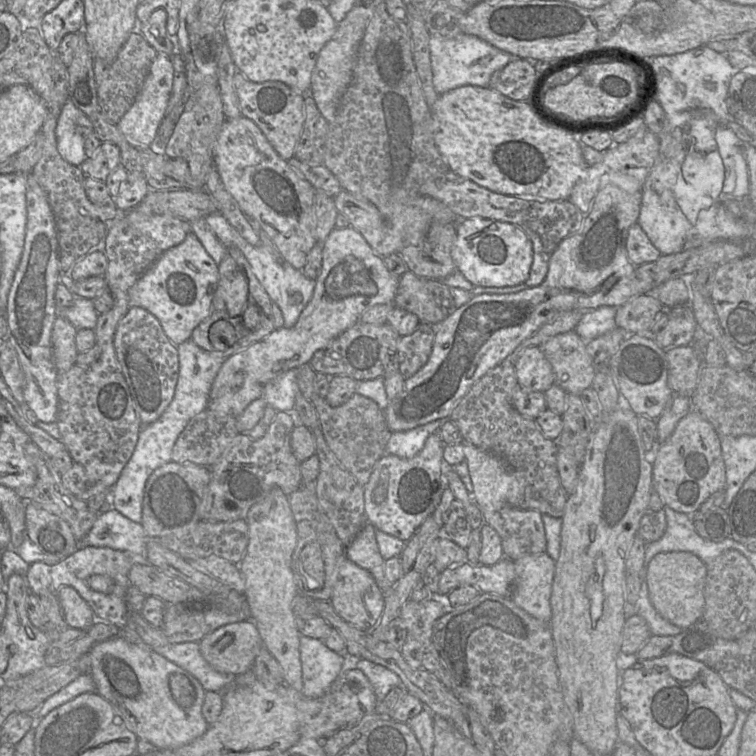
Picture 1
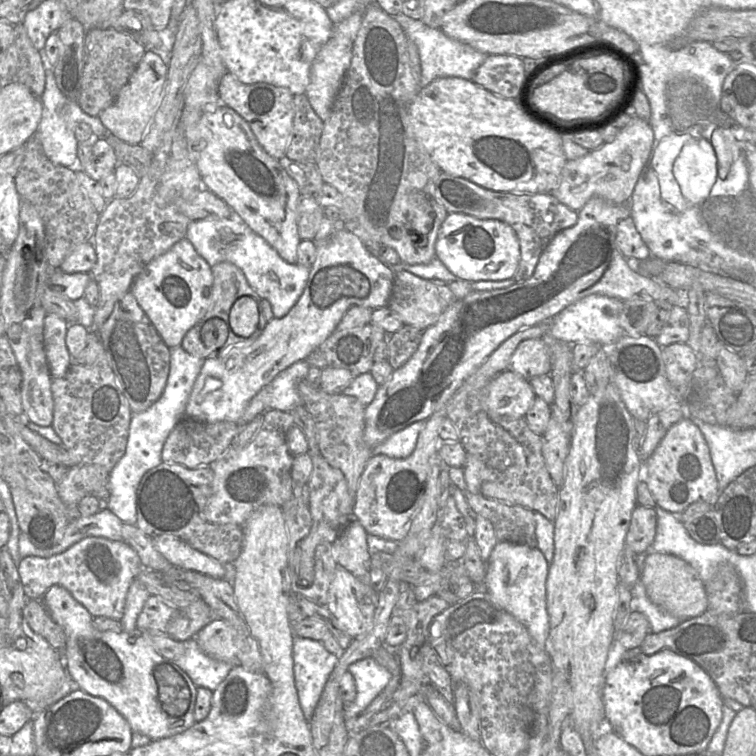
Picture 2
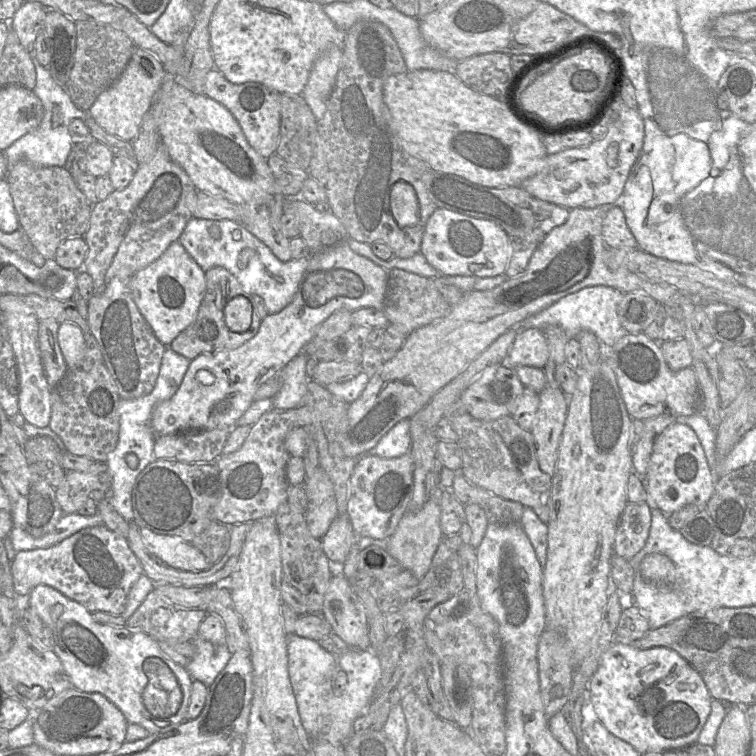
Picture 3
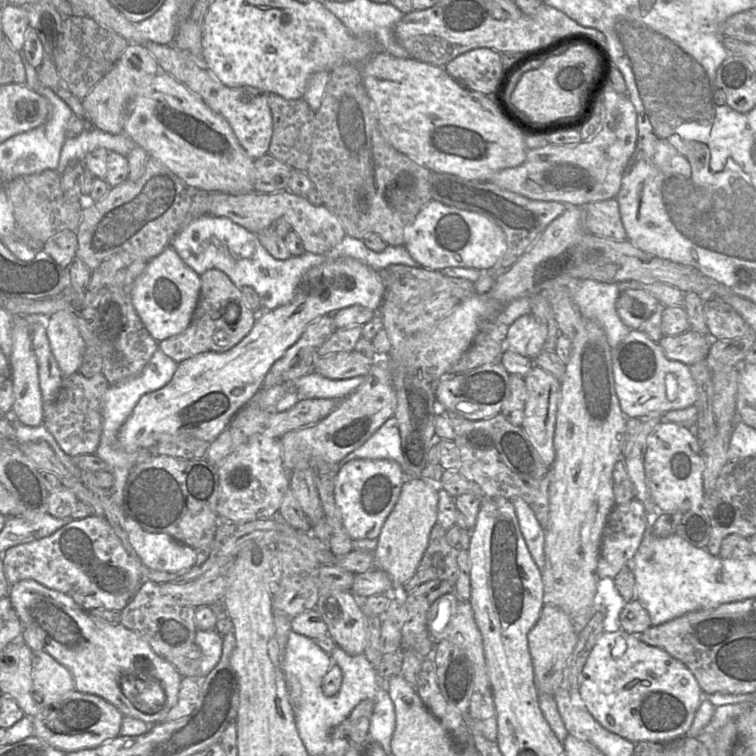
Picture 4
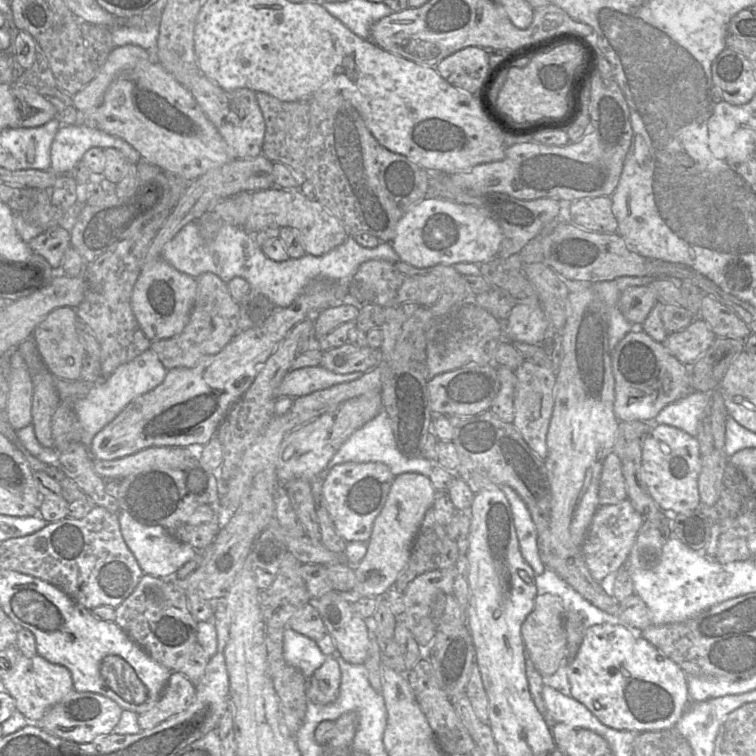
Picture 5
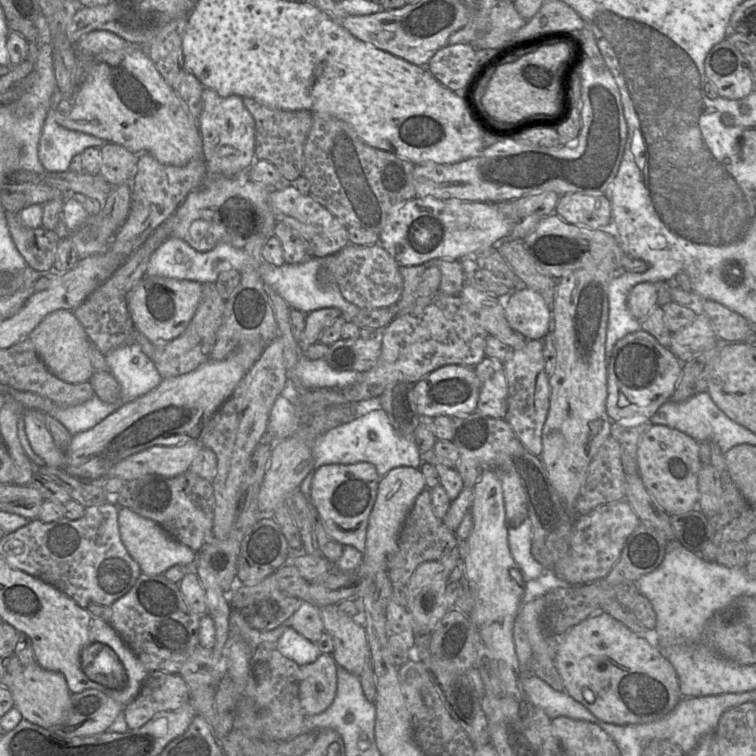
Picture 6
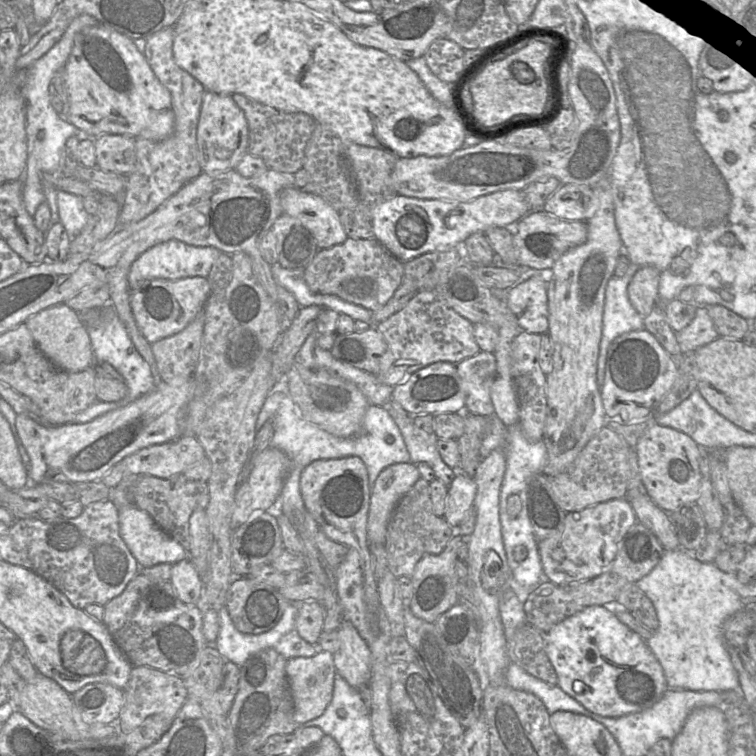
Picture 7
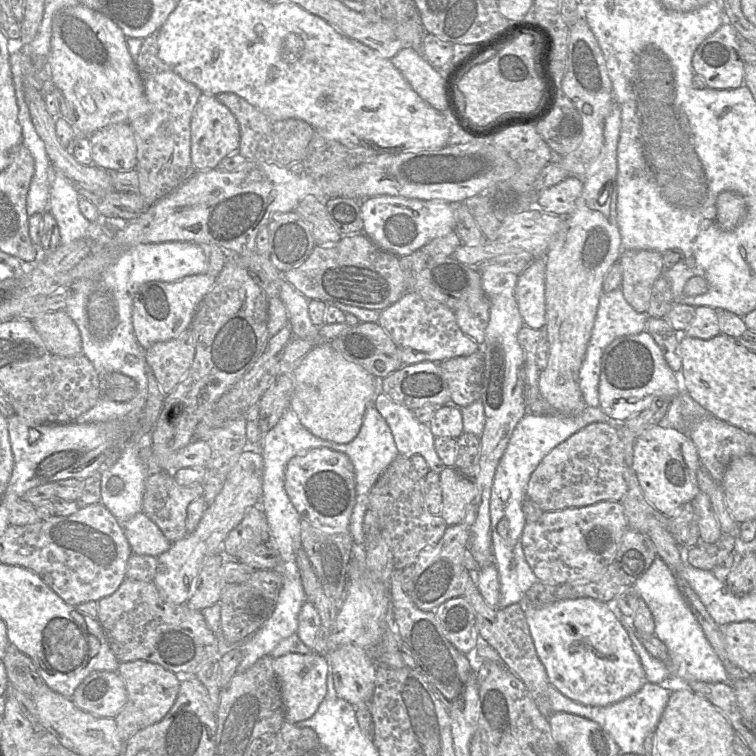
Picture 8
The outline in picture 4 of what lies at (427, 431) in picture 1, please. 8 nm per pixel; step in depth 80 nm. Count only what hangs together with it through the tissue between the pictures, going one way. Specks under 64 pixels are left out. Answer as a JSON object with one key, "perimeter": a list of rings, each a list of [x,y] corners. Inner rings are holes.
{"perimeter":[[[394,417],[389,418],[360,448],[349,453],[336,465],[341,466],[358,459],[394,461],[407,477],[411,477],[408,463],[402,454],[399,428]]]}

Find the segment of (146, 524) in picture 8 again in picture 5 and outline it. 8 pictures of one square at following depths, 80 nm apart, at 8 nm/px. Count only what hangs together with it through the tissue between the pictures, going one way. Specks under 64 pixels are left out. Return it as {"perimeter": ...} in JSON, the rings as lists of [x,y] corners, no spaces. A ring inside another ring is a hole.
{"perimeter":[[[125,510],[119,511],[118,521],[123,539],[144,574],[159,578],[173,578],[177,570],[196,556],[197,552],[191,545],[173,538],[161,526],[141,524]]]}

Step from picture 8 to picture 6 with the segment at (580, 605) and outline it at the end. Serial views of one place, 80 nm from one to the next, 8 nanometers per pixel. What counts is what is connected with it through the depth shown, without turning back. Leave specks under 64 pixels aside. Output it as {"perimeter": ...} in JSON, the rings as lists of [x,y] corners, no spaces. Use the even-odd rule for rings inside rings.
{"perimeter":[[[606,612],[598,616],[589,616],[559,636],[558,647],[554,656],[554,664],[562,678],[565,692],[585,706],[594,716],[607,723],[626,725],[655,722],[668,715],[682,698],[678,676],[673,665],[660,653],[653,644],[653,641],[648,639],[645,635],[639,635],[633,632]]]}

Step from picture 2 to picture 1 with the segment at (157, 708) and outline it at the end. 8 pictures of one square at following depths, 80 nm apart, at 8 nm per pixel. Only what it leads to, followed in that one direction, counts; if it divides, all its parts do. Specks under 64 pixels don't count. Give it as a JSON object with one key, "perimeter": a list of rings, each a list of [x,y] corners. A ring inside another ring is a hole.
{"perimeter":[[[62,586],[57,590],[56,596],[64,620],[70,627],[86,631],[96,622],[92,608],[74,588]],[[123,636],[95,644],[87,653],[89,674],[95,683],[95,692],[108,700],[139,737],[151,742],[157,749],[175,749],[202,736],[210,726],[202,714],[206,690],[191,673],[155,652],[146,643],[133,643]]]}

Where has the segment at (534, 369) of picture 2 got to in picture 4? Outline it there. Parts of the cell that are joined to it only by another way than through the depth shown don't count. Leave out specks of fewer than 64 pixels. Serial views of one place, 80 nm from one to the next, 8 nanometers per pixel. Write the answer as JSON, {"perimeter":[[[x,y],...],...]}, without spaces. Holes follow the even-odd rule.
{"perimeter":[[[533,314],[516,319],[508,328],[506,349],[533,360],[543,351],[547,331]]]}

